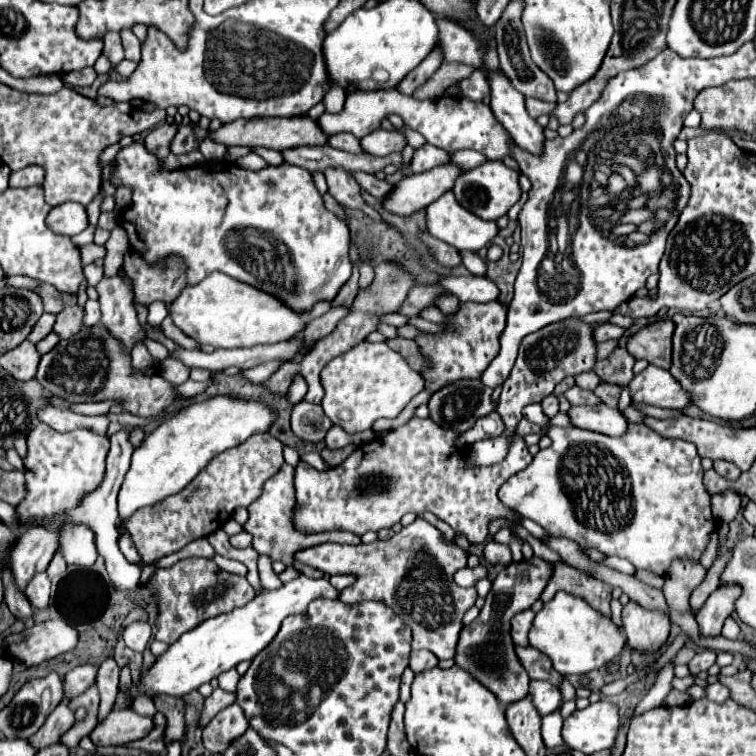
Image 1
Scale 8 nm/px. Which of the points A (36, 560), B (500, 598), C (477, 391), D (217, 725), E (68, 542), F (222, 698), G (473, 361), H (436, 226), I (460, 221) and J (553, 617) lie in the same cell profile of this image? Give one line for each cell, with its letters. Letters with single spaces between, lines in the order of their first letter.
A
B
C
D
E
F
G
H I
J

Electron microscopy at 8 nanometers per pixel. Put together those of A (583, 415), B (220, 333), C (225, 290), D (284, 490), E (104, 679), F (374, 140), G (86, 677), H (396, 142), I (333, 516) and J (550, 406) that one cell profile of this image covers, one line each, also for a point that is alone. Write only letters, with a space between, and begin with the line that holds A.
A
B C
D
E
F H
G
I
J

